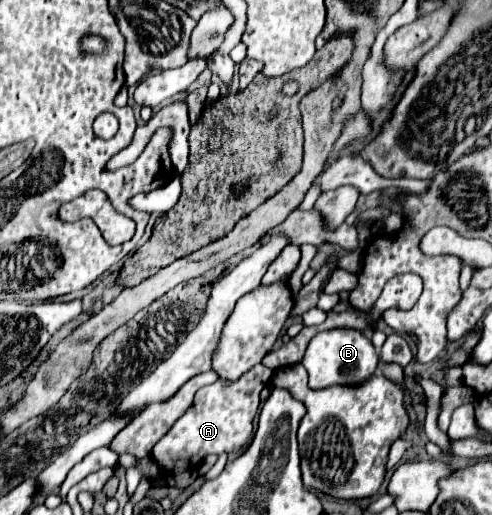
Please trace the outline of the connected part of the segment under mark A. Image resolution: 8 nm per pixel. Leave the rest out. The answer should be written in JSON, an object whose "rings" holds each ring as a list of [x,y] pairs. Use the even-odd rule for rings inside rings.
{"rings":[[[257,364],[237,380],[217,380],[197,390],[193,406],[155,444],[151,458],[167,474],[179,474],[189,468],[195,470],[199,462],[209,454],[241,454],[253,438],[253,418],[259,410],[259,394],[271,376],[271,368]]]}

